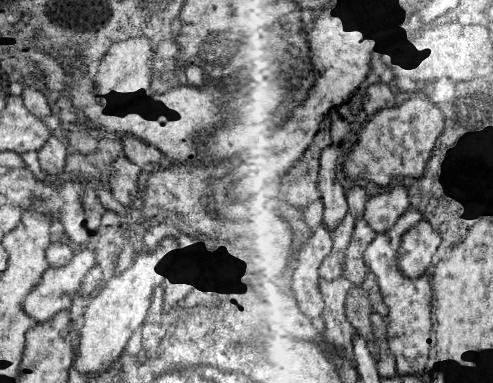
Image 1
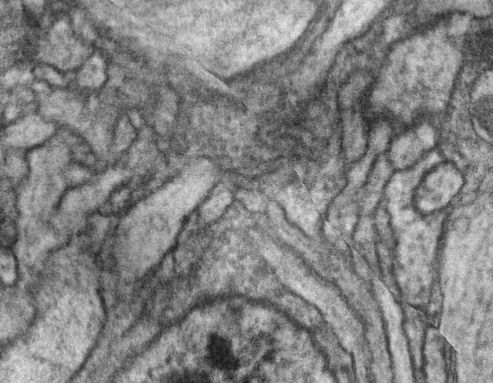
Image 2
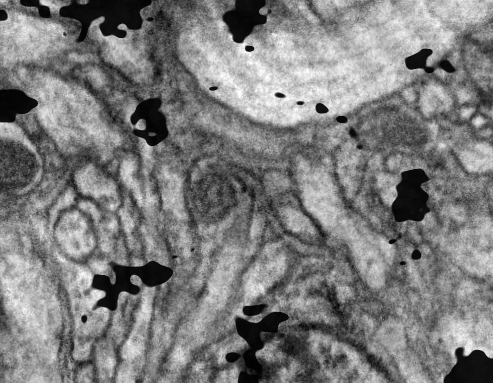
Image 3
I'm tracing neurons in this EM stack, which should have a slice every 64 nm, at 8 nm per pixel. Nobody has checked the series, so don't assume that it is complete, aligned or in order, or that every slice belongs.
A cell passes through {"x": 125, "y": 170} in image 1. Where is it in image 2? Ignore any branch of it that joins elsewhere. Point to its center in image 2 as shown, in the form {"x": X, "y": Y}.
{"x": 166, "y": 118}

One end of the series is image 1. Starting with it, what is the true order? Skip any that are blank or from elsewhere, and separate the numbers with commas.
1, 2, 3

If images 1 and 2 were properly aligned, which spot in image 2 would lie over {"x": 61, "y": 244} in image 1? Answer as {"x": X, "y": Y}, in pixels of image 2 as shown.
{"x": 86, "y": 163}

